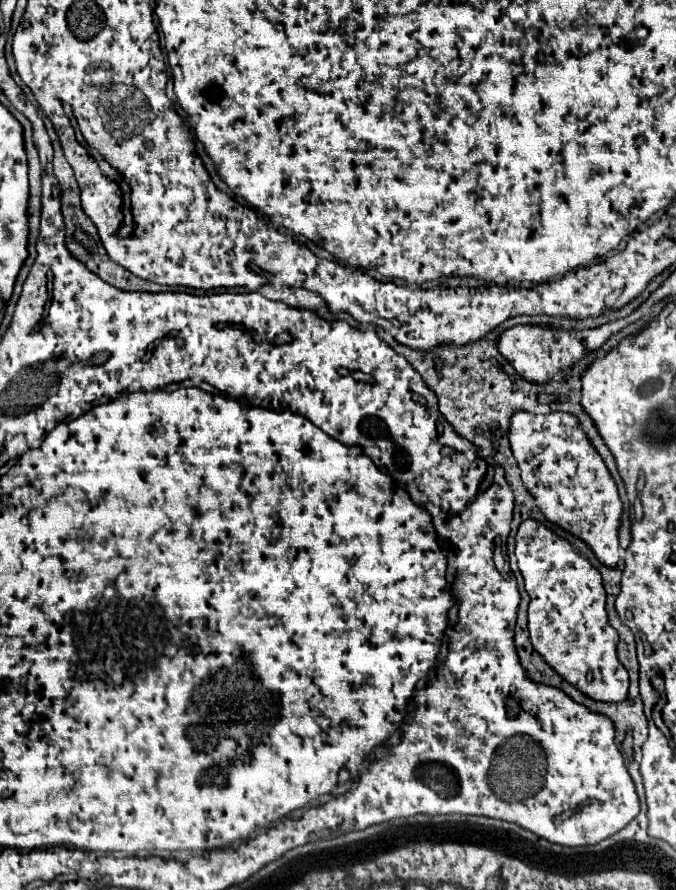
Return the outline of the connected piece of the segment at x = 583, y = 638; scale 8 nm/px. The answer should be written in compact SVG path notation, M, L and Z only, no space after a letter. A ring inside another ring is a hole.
M526 519L518 527L516 559L524 577L524 587L530 595L528 629L534 650L556 673L590 699L604 703L624 701L628 697L628 681L598 683L598 677L616 679L622 675L622 665L612 665L612 661L618 661L618 633L608 623L604 609L606 591L600 573L578 553L568 553L568 541L534 519Z

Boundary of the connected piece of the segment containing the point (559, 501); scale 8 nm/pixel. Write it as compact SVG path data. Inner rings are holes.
M520 411L510 417L508 439L522 481L544 519L588 543L602 565L616 567L620 563L618 529L622 501L610 471L580 429L576 417L568 413L534 415Z

